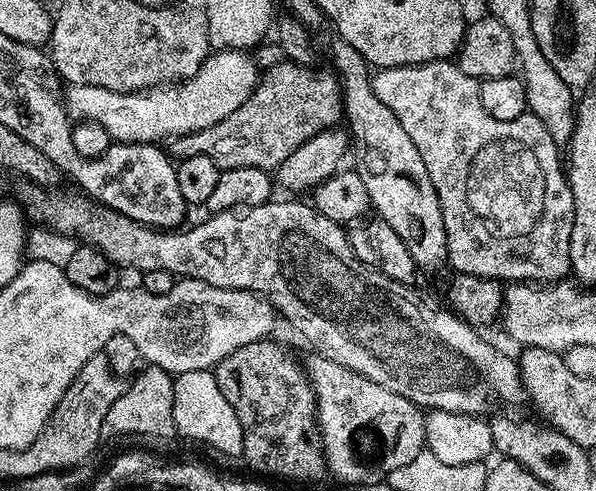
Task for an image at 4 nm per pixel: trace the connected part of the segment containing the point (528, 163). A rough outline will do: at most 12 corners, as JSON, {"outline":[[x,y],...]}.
{"outline":[[451,61],[372,74],[444,206],[447,265],[569,277],[574,200],[530,112]]}

